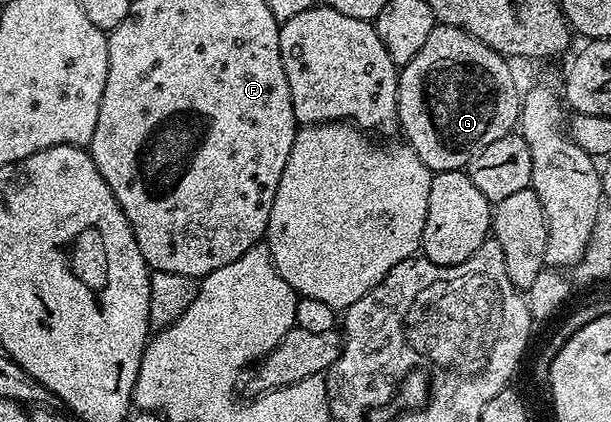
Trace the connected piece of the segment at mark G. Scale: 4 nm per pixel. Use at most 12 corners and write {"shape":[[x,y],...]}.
{"shape":[[436,24],[399,70],[398,129],[432,172],[516,129],[512,63]]}

